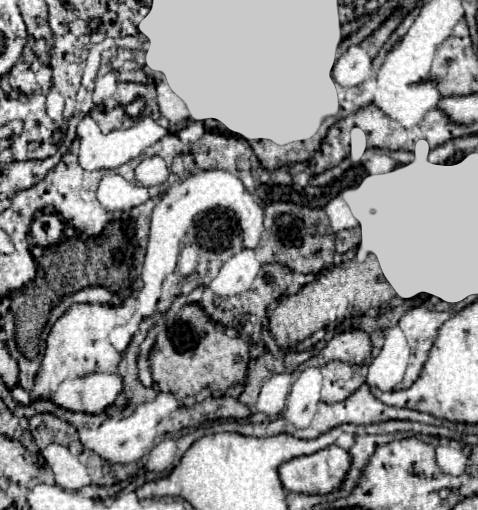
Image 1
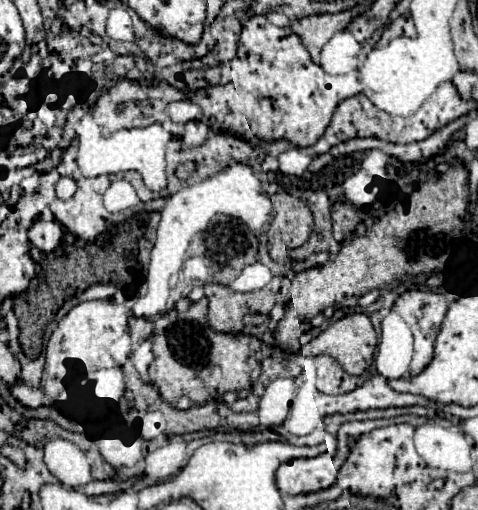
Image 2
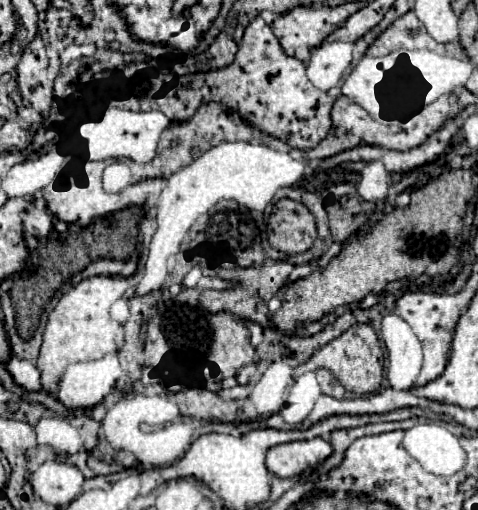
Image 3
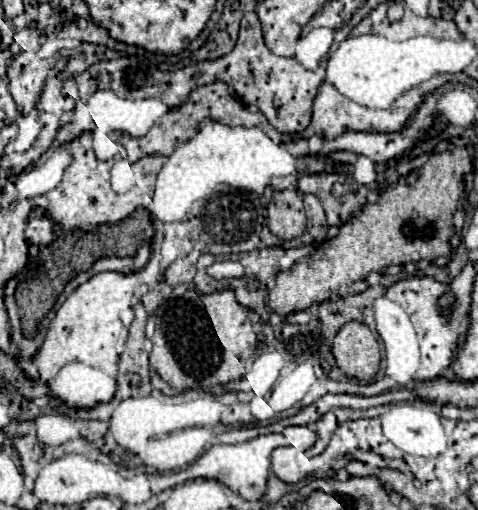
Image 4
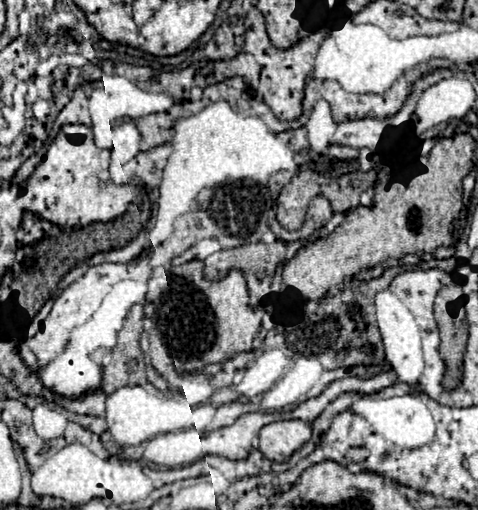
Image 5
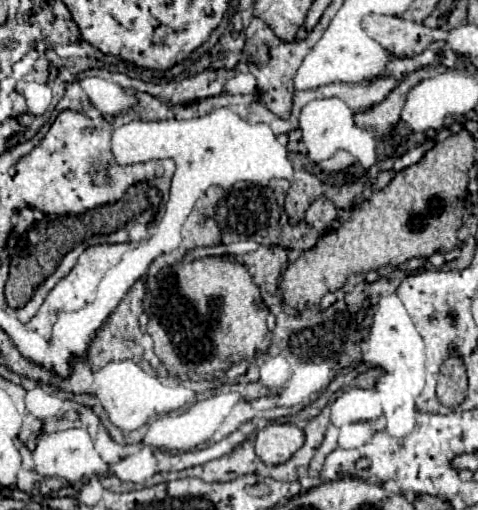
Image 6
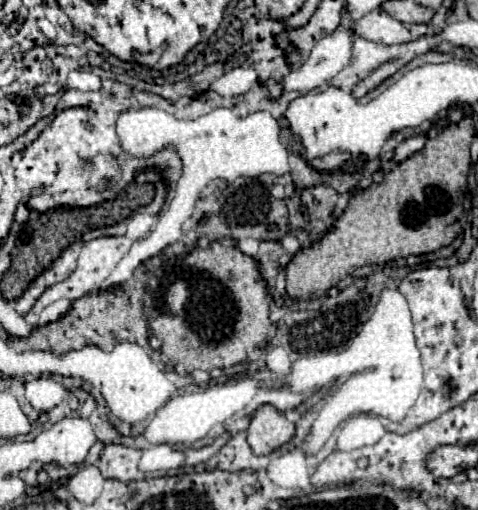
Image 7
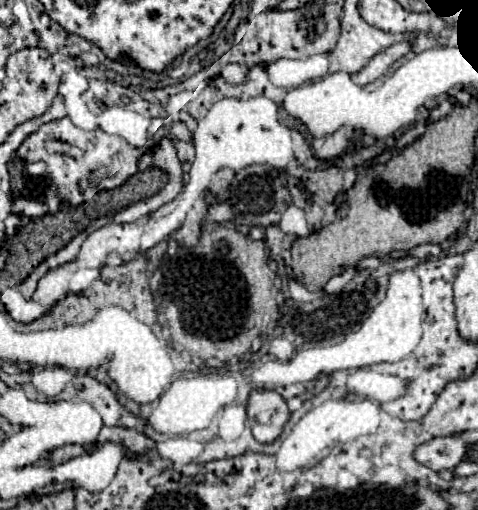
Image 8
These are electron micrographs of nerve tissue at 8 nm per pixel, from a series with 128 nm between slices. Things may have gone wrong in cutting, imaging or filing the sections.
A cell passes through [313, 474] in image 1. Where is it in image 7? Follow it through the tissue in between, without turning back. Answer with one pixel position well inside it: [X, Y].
[269, 429]

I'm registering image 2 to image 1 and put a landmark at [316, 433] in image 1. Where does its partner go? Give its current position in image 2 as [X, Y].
[319, 443]

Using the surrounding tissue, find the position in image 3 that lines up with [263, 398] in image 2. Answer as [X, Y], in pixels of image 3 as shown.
[260, 388]

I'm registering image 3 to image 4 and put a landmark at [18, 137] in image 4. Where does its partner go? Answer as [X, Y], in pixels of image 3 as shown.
[12, 129]

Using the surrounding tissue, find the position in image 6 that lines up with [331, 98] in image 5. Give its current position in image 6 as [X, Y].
[334, 107]

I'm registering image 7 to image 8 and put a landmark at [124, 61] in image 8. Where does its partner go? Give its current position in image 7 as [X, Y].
[129, 55]

